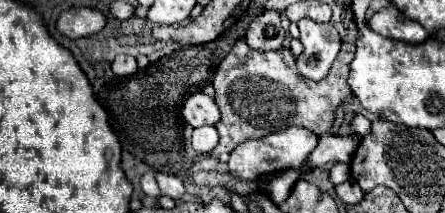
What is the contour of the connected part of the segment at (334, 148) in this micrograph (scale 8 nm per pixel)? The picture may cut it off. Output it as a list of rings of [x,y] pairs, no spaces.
[[[322,135],[318,141],[318,147],[312,151],[308,165],[312,169],[324,167],[326,163],[350,163],[354,151],[356,151],[358,139],[346,135],[346,137],[338,137],[338,135]]]

